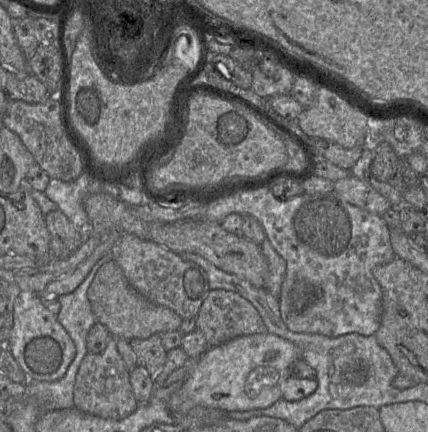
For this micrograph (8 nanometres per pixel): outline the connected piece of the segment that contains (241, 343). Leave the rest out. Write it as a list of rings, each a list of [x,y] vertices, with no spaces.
[[[272,333],[241,336],[208,350],[197,359],[181,390],[196,404],[224,411],[267,408],[282,398],[282,386],[290,364],[299,358],[298,348]]]

